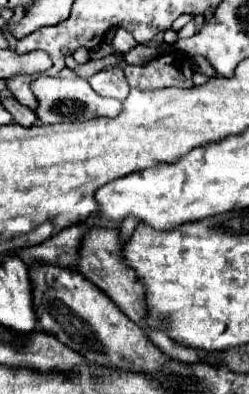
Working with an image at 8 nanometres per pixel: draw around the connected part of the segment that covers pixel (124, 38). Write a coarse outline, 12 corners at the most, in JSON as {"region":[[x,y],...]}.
{"region":[[119,28],[111,40],[117,52],[127,52],[137,42]]}

